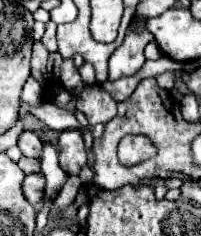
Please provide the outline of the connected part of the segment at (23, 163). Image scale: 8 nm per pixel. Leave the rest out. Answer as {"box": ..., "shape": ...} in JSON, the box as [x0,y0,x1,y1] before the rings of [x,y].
{"box":[18,157,42,175],"shape":[[[22,157],[22,159],[18,161],[18,165],[20,165],[20,169],[22,169],[26,175],[30,175],[30,173],[40,173],[40,175],[42,175],[40,159],[28,159],[28,157]]]}

